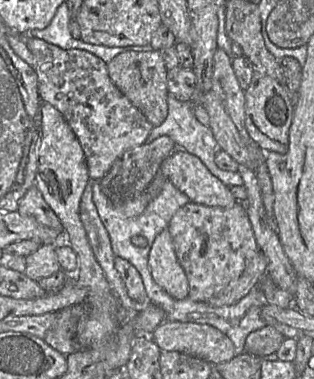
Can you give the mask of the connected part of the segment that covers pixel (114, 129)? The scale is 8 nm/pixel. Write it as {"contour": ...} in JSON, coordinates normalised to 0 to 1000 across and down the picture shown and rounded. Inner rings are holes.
{"contour":[[[92,90],[64,92],[115,156],[131,269],[159,272],[201,303],[255,375],[287,472],[318,478],[392,404],[462,380],[487,332],[366,230],[325,156],[271,132],[210,132]]]}

